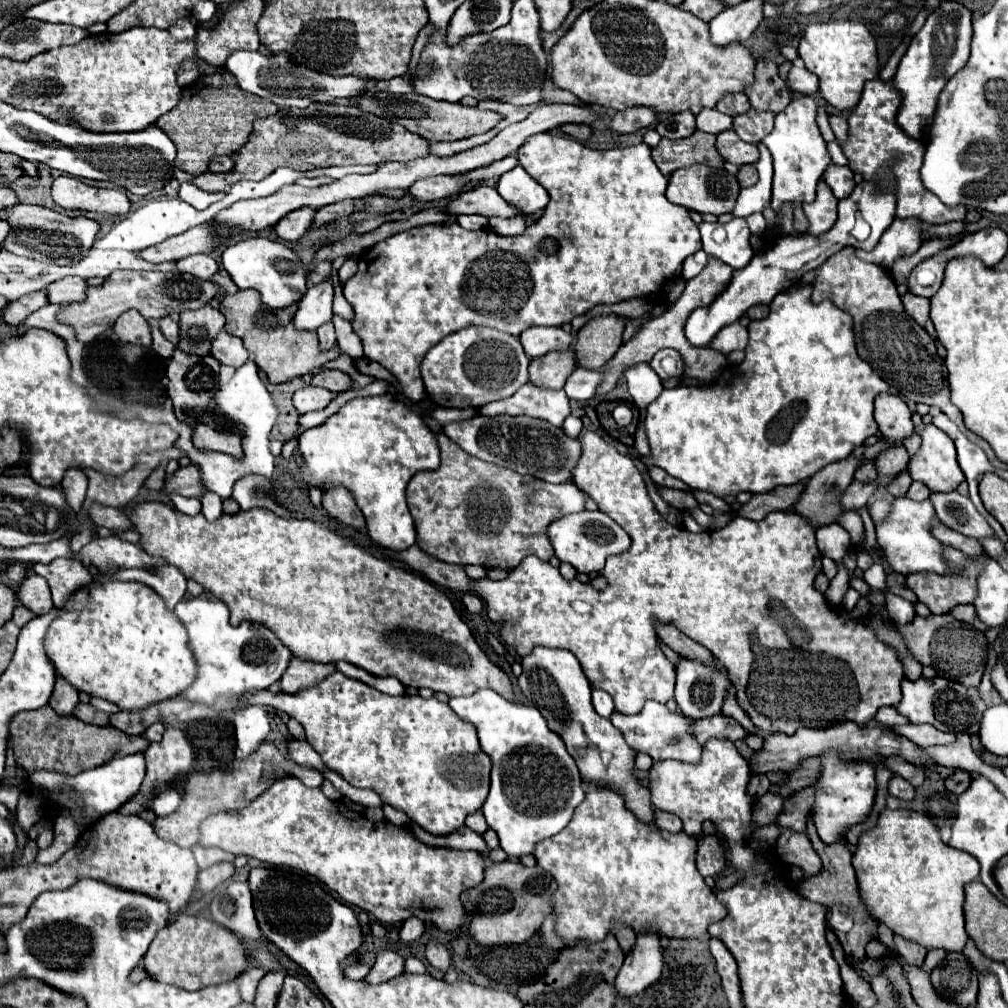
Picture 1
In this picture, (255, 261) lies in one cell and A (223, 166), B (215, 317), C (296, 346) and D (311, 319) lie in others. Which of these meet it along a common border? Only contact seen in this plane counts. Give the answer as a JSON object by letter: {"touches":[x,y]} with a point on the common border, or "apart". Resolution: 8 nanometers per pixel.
{"A":"apart","B":"apart","C":{"touches":[263,303]},"D":{"touches":[303,295]}}

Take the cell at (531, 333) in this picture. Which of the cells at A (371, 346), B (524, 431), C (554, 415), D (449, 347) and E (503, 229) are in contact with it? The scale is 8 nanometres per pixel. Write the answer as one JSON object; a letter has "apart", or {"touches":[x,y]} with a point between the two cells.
{"A":{"touches":[539,325]},"B":"apart","C":"apart","D":{"touches":[523,348]},"E":"apart"}

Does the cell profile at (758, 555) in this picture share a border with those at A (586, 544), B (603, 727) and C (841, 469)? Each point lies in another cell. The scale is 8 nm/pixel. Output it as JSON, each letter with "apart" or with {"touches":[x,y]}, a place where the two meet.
{"A":{"touches":[623,530]},"B":{"touches":[564,649]},"C":{"touches":[805,517]}}

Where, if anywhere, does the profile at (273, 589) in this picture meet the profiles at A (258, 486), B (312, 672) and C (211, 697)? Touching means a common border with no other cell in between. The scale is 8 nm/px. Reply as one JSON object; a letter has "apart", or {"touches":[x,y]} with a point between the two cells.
{"A":{"touches":[267,510]},"B":{"touches":[312,660]},"C":{"touches":[253,621]}}

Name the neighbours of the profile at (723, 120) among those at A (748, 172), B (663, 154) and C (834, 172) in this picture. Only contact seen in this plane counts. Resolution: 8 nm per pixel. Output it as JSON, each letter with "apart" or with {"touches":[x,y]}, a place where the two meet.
{"A":"apart","B":{"touches":[705,131]},"C":"apart"}

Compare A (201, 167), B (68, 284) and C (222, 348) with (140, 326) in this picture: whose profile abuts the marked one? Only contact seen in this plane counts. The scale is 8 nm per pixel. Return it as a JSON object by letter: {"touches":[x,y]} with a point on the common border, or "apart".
{"A":"apart","B":"apart","C":"apart"}

